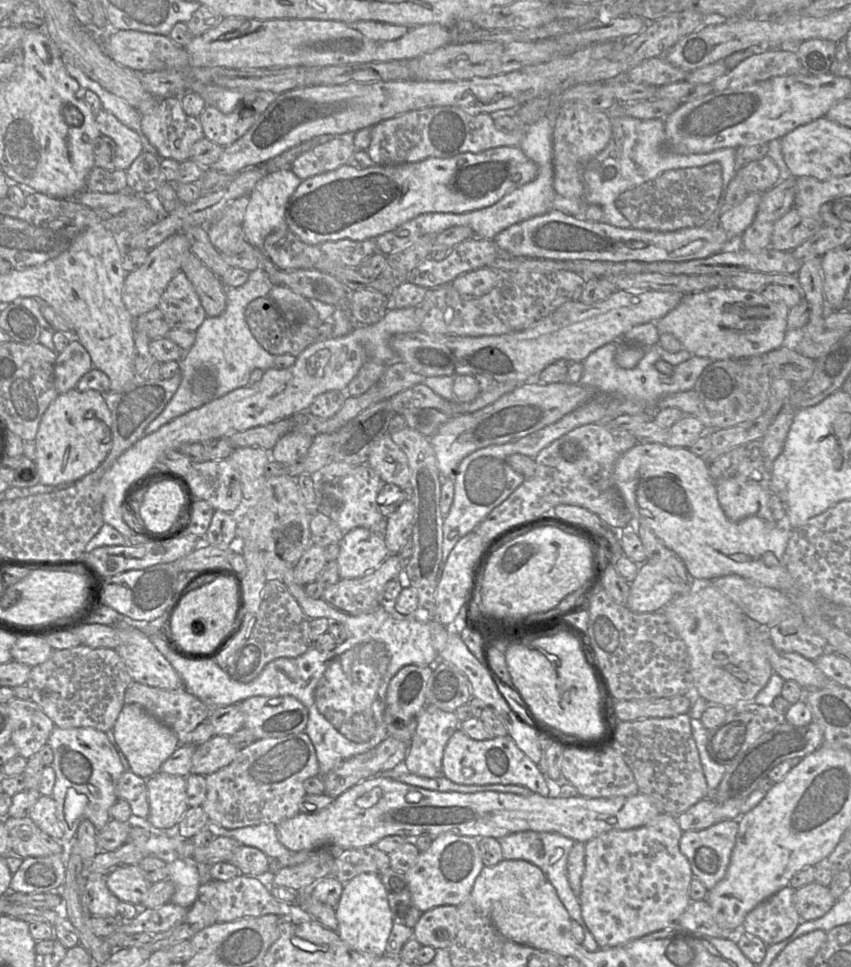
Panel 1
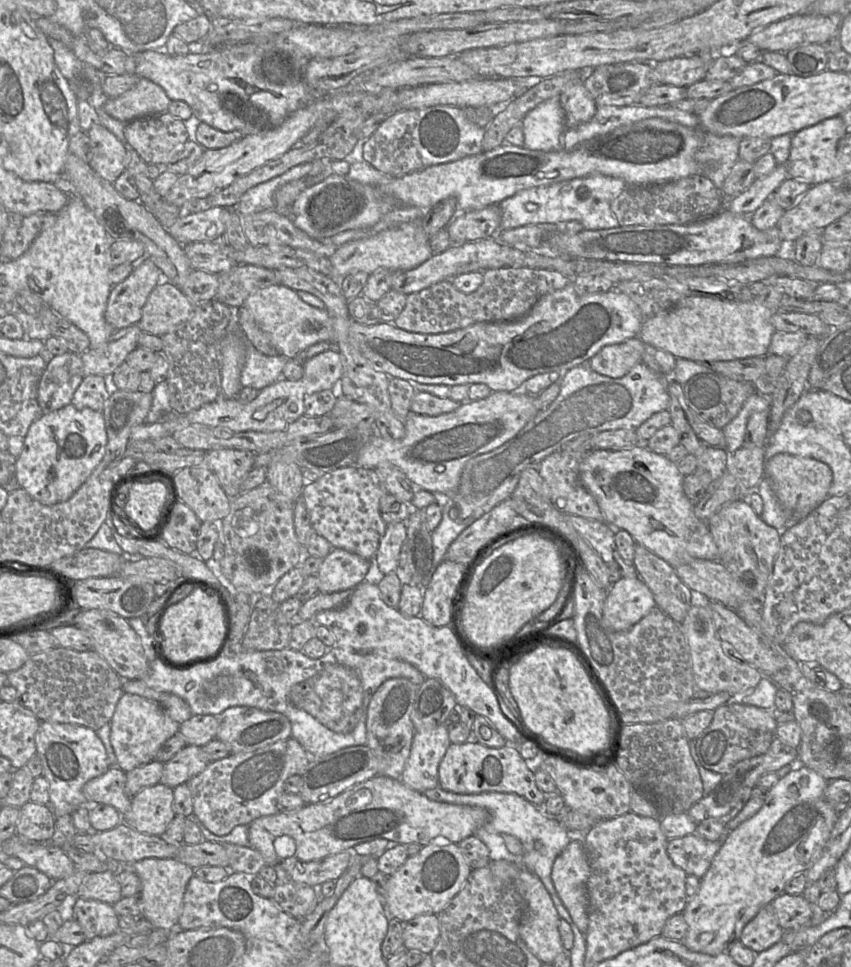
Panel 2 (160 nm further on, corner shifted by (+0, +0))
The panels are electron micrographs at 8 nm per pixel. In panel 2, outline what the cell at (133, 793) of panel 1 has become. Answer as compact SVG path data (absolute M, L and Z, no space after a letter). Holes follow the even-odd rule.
M111 767L104 774L88 781L82 791L90 805L111 805L123 815L131 807L131 798L125 793L126 780L125 771Z

